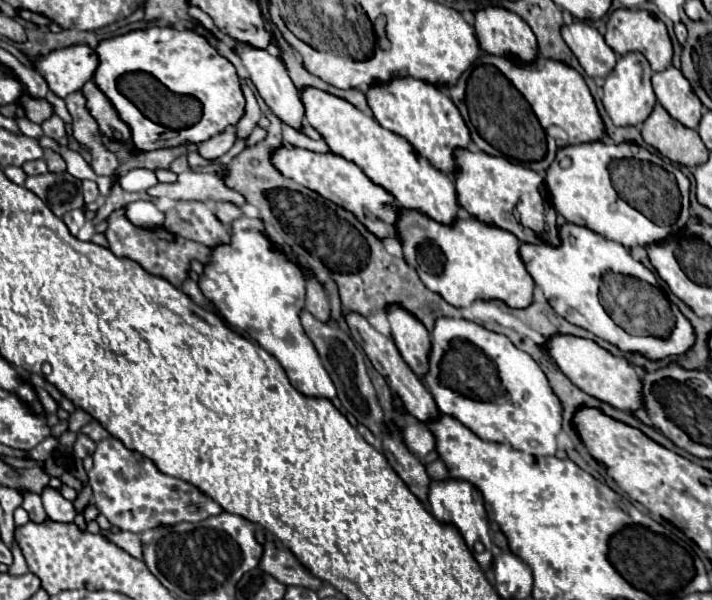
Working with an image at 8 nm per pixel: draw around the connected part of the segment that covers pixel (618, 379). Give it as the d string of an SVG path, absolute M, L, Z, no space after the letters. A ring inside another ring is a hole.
M552 335L546 339L546 351L556 361L560 371L582 391L590 393L592 397L610 403L616 409L622 411L634 411L642 407L640 401L640 377L630 367L630 363L624 357L616 357L610 351L602 349L596 341L576 337L576 335Z

